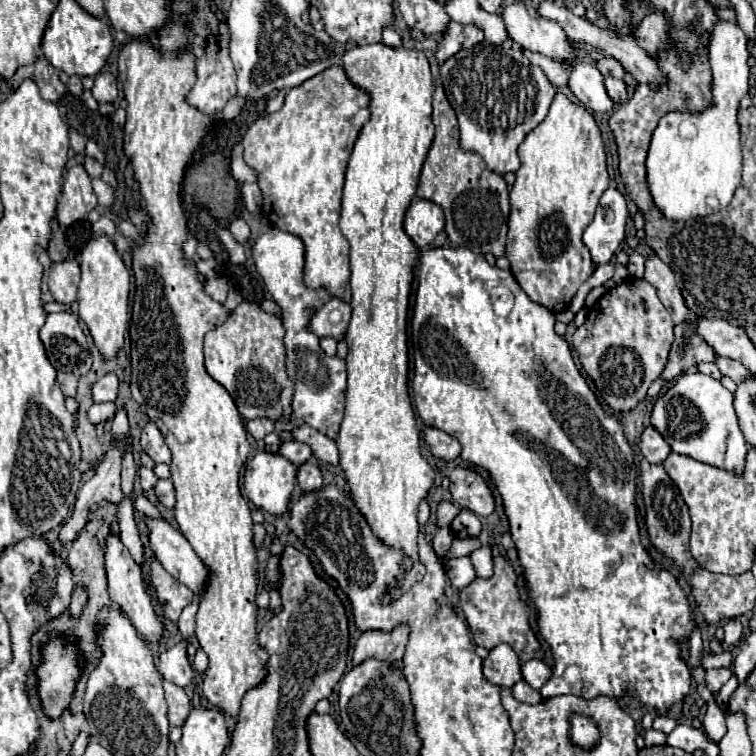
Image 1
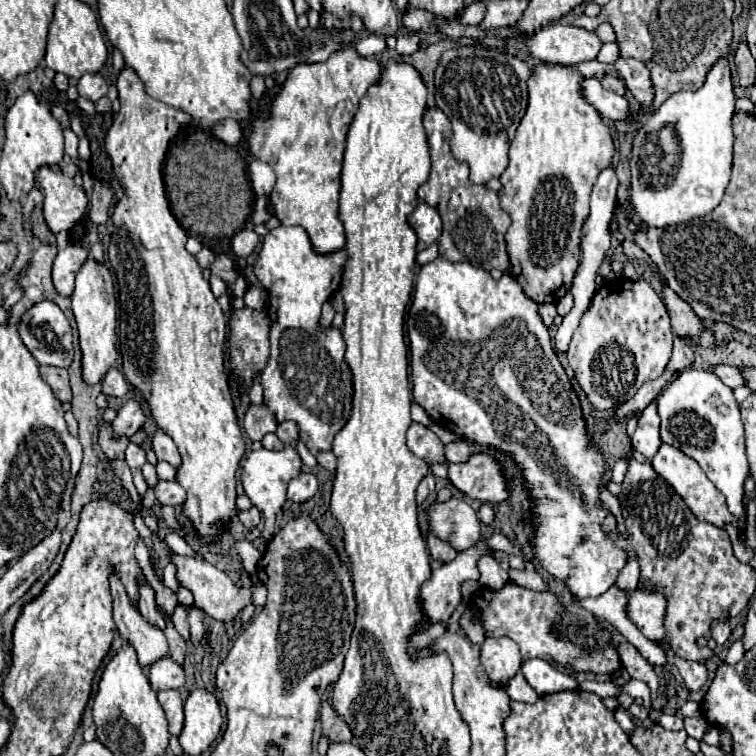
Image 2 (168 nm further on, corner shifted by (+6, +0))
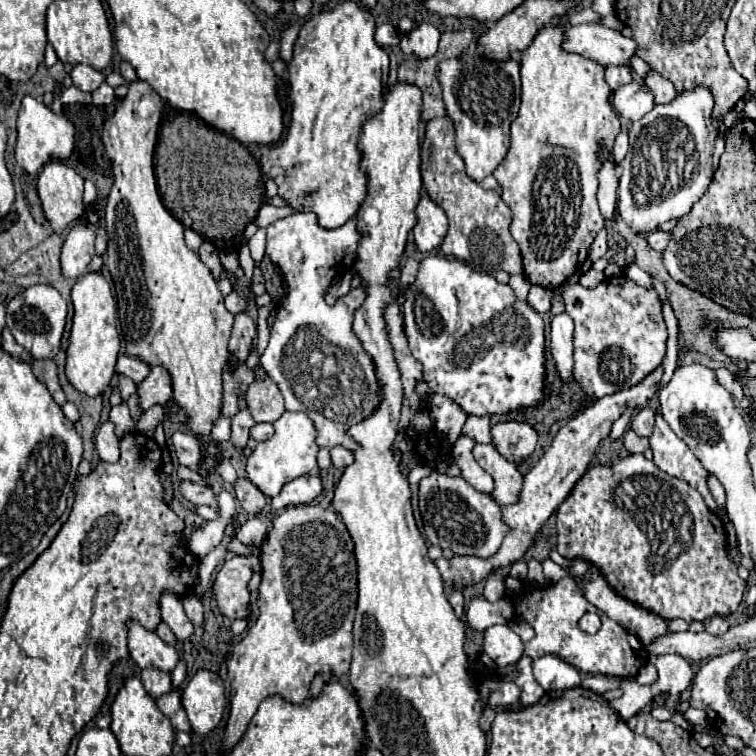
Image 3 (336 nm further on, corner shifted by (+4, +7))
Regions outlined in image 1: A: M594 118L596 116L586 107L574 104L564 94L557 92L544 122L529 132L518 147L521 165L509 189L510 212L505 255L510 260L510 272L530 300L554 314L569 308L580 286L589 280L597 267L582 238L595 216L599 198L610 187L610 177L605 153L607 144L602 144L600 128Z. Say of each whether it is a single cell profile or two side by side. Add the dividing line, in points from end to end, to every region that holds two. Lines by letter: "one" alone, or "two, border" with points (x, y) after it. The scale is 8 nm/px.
A: one

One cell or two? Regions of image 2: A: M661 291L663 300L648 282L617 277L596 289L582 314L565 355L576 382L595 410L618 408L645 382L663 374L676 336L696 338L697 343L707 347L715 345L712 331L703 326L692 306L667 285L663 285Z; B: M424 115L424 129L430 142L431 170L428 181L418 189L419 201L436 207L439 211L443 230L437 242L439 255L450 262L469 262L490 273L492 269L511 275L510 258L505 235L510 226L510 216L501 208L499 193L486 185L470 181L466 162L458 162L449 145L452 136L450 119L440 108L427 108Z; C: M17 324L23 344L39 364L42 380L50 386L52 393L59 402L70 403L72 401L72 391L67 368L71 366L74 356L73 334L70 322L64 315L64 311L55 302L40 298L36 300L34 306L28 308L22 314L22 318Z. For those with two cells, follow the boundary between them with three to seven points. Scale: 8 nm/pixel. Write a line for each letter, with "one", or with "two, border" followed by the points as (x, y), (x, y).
A: two, border (663, 300), (669, 315), (671, 330), (675, 336)
B: one
C: two, border (39, 365), (54, 365), (66, 369)

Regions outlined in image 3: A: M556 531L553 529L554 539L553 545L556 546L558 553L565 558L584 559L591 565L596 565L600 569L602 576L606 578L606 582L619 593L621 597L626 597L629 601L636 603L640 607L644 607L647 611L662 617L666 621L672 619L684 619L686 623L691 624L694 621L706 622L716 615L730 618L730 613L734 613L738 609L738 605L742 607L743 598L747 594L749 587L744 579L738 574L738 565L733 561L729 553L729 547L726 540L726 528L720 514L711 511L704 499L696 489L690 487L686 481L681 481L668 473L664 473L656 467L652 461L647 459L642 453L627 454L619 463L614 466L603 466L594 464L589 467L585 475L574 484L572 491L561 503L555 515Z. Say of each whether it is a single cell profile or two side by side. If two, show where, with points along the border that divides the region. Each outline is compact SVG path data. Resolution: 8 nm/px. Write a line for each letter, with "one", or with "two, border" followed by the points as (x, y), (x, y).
A: one

